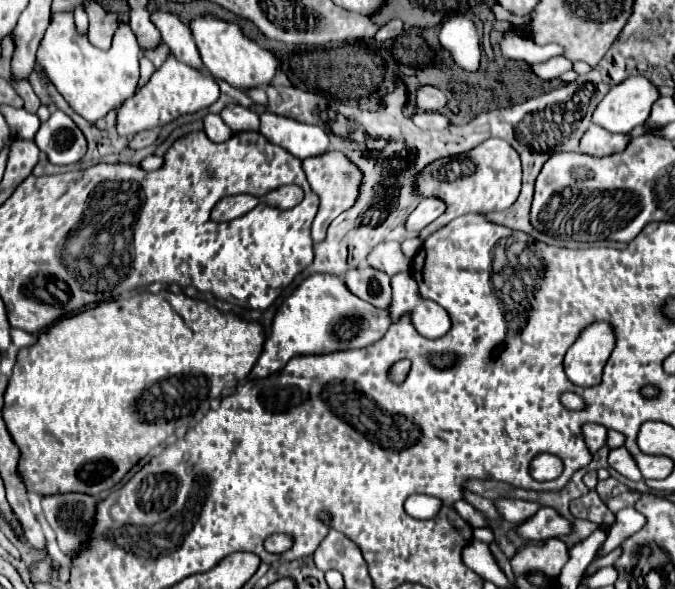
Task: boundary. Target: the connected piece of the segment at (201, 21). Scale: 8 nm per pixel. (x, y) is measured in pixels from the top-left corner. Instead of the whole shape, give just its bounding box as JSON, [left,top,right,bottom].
[191,16,277,90]

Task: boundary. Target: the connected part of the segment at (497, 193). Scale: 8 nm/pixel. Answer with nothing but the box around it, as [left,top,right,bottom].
[417,138,521,240]

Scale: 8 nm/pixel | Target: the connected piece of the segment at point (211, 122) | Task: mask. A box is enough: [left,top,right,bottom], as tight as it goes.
[205,114,233,142]

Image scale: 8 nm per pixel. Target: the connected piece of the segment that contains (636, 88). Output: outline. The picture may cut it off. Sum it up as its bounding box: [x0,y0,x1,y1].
[591,76,659,134]

